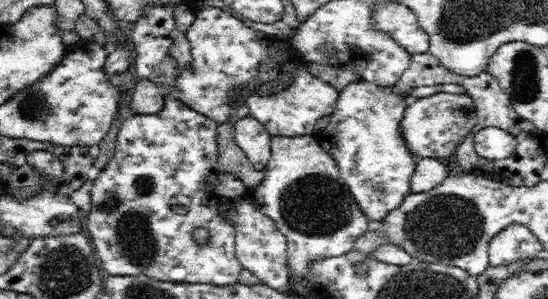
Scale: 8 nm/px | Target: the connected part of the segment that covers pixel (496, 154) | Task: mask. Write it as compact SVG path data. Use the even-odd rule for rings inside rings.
M498 128L478 130L474 143L475 151L484 159L492 162L515 157L518 144L513 134Z

